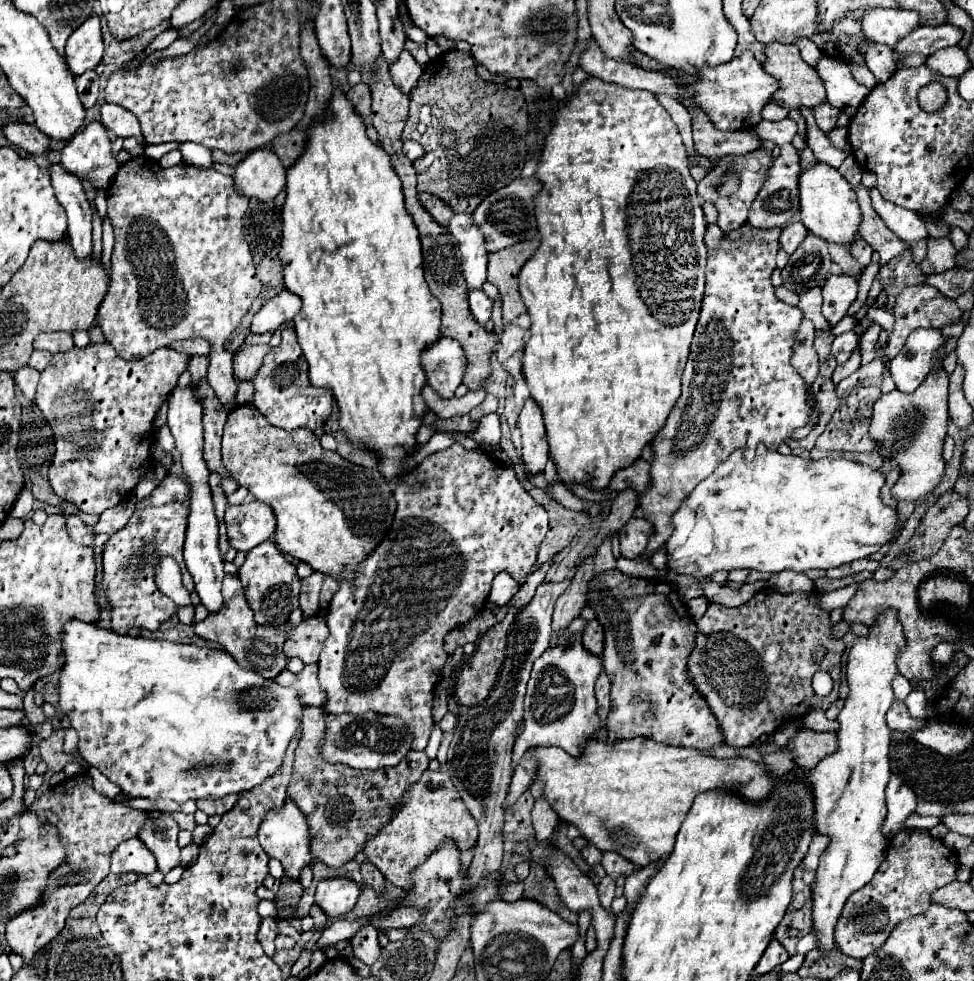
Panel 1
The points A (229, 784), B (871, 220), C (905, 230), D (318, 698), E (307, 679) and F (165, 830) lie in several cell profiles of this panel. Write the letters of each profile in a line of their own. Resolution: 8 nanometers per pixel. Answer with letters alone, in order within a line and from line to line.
A
B
C
D E
F

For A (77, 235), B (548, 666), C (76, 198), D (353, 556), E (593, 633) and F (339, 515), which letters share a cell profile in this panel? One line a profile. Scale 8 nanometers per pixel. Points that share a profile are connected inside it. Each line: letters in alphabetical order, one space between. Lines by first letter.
A C
B
D F
E

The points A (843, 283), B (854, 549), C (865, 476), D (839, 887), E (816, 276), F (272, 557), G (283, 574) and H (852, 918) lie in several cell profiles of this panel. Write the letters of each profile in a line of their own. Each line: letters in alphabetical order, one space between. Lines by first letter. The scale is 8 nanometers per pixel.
A
B C
D
E
F G
H

